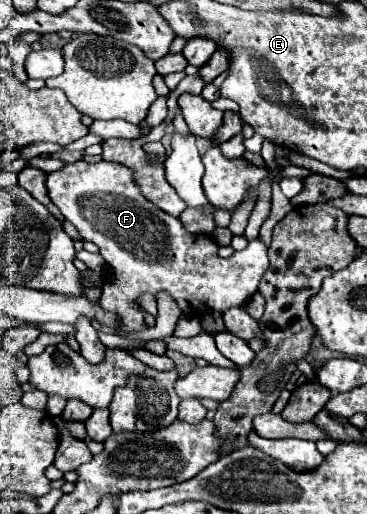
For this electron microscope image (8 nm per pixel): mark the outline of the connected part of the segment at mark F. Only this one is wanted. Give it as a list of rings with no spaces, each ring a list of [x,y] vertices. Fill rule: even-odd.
[[[76,161],[64,165],[58,171],[48,173],[46,177],[46,189],[50,201],[78,229],[84,241],[92,241],[94,245],[98,245],[100,255],[106,261],[100,305],[102,309],[116,315],[114,329],[120,333],[140,333],[146,329],[146,321],[144,321],[146,311],[138,303],[138,297],[144,293],[152,293],[154,297],[158,297],[158,293],[162,291],[168,293],[178,303],[184,315],[190,309],[194,311],[194,305],[196,307],[202,305],[218,313],[226,313],[226,309],[232,307],[244,307],[246,301],[258,291],[258,283],[268,269],[268,247],[260,239],[254,239],[248,243],[246,249],[236,251],[232,257],[228,259],[220,257],[218,255],[220,245],[212,239],[212,235],[186,231],[178,217],[170,217],[166,215],[166,211],[146,201],[138,185],[134,185],[132,177],[134,175],[130,173],[130,169],[114,161],[100,161],[100,163]]]

